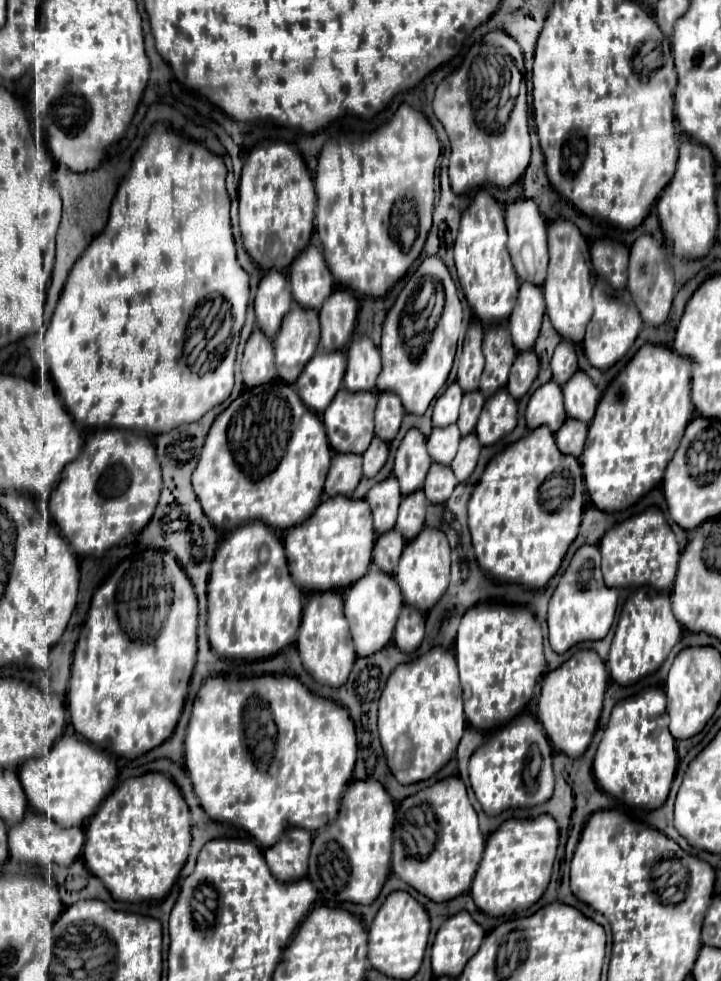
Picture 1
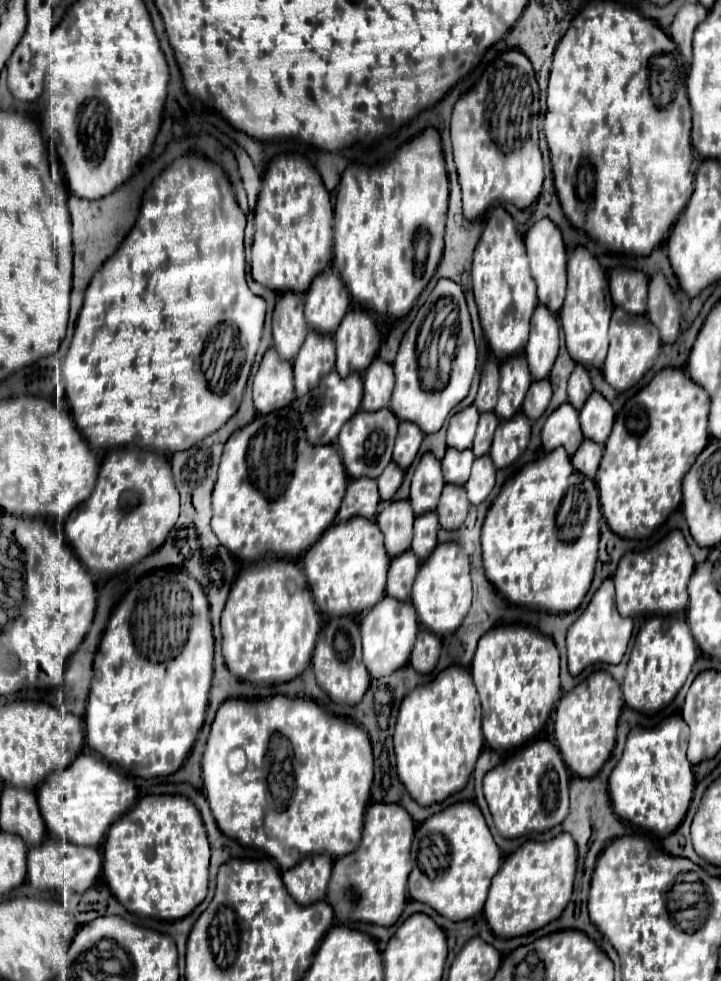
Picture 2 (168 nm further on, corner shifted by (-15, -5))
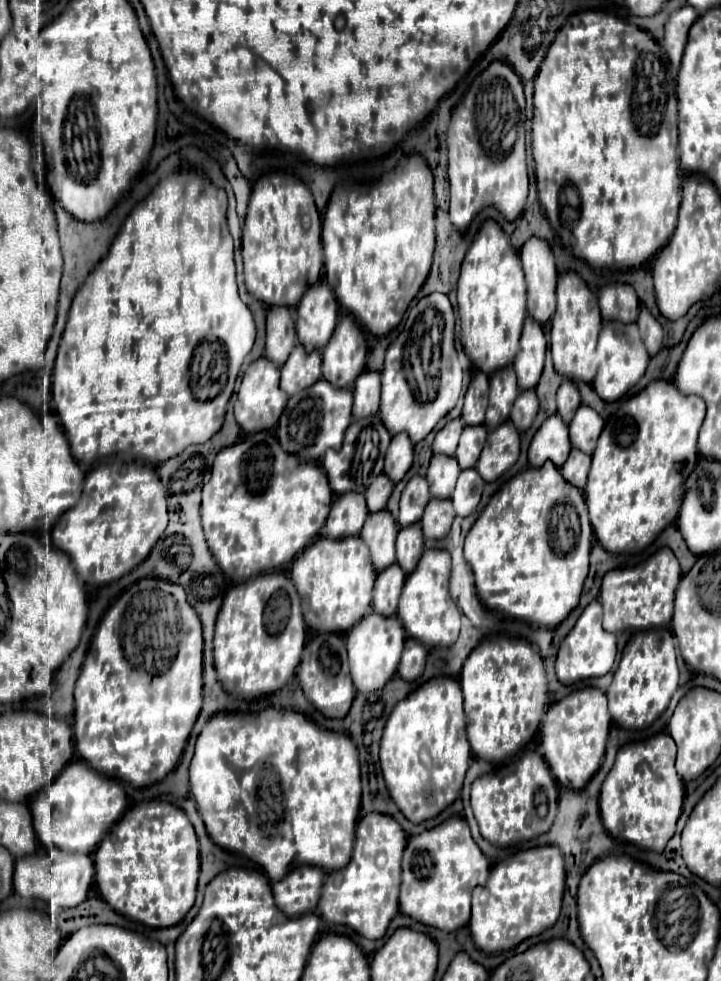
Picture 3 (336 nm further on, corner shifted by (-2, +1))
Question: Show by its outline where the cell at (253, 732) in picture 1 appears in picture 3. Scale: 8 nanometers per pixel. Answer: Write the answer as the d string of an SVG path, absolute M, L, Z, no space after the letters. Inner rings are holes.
M268 708L260 714L240 714L240 712L224 714L222 712L222 714L212 716L196 740L196 752L194 752L194 758L190 764L190 794L198 806L198 812L206 824L206 830L208 830L208 836L212 838L212 842L216 846L220 846L222 850L240 852L240 854L248 856L254 864L264 868L264 872L268 874L268 878L272 882L282 880L290 870L294 870L298 866L318 866L326 872L332 872L332 870L342 870L350 862L352 848L354 848L354 832L356 832L356 824L360 818L360 796L362 796L358 752L356 752L350 736L324 730L300 712Z

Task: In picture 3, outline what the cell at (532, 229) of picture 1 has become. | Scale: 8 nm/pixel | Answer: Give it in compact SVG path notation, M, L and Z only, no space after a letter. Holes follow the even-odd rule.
M530 238L520 250L528 282L528 316L546 324L556 310L556 266L550 246L540 238Z

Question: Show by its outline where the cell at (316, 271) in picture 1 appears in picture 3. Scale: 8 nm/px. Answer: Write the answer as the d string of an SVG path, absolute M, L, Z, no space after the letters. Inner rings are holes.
M316 284L306 290L296 306L298 342L306 352L320 350L328 344L338 322L338 302L326 284Z

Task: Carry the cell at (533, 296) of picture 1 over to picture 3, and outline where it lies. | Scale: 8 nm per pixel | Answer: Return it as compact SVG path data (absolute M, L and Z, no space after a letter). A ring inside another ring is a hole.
M526 318L522 340L520 340L520 352L514 360L514 370L518 372L518 386L522 390L536 388L546 358L546 338L540 328L540 324L534 324L534 320Z

